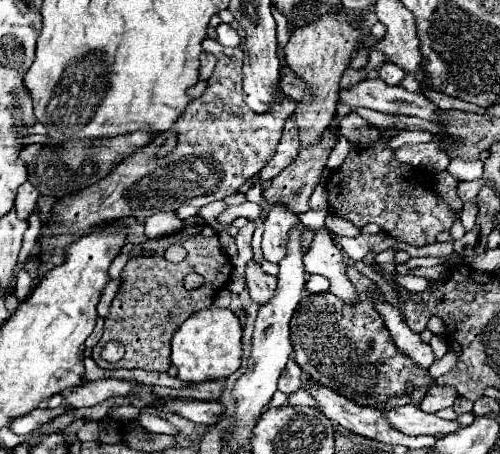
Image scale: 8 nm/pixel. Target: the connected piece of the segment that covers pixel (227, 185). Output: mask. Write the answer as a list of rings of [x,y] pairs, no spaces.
[[[205,39],[203,49],[217,57],[217,67],[209,79],[207,91],[195,99],[177,125],[173,125],[173,131],[179,135],[177,149],[167,157],[157,159],[155,153],[165,141],[165,137],[159,137],[155,143],[137,149],[133,155],[121,161],[97,185],[61,199],[53,211],[57,221],[49,225],[51,233],[65,233],[65,229],[89,229],[101,221],[129,215],[143,219],[159,211],[175,211],[183,203],[203,207],[237,193],[247,179],[257,175],[263,165],[269,163],[281,139],[285,121],[297,103],[279,91],[277,101],[273,103],[273,113],[253,113],[243,101],[241,91],[243,51],[223,47],[213,39]]]

